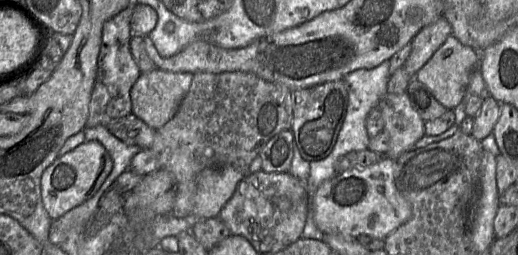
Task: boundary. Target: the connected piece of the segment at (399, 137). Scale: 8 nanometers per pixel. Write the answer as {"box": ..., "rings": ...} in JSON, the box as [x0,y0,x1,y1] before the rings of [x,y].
{"box":[378,93,425,159],"rings":[[[386,93],[378,109],[384,120],[383,131],[390,137],[389,158],[397,159],[414,150],[415,143],[425,136],[425,121],[412,106],[408,94]]]}

